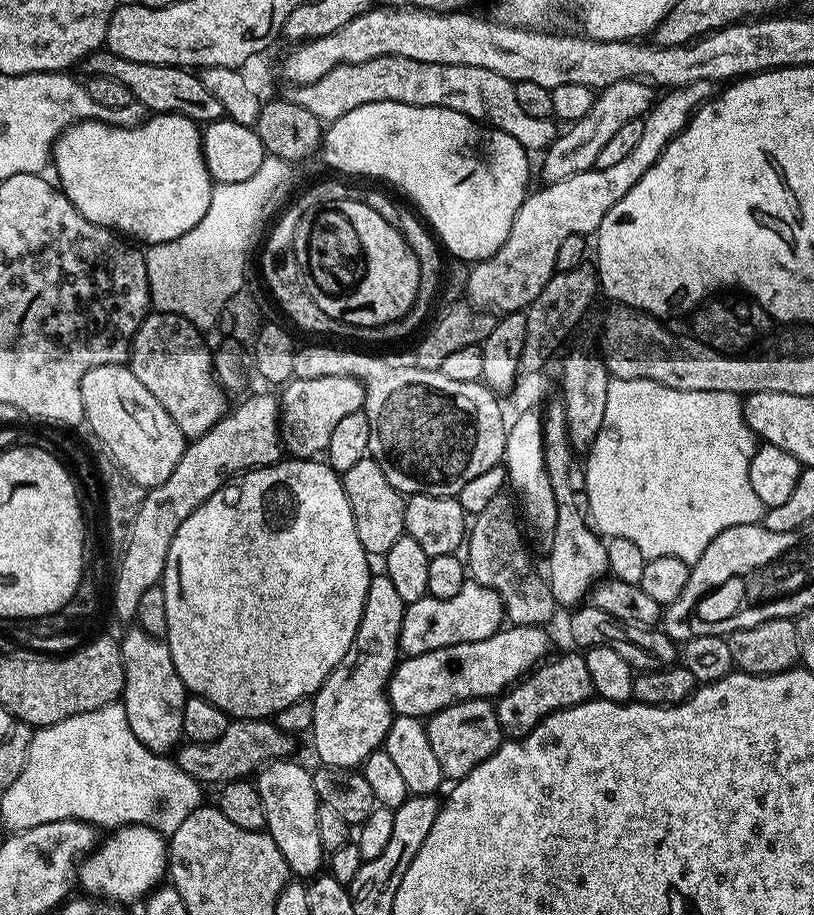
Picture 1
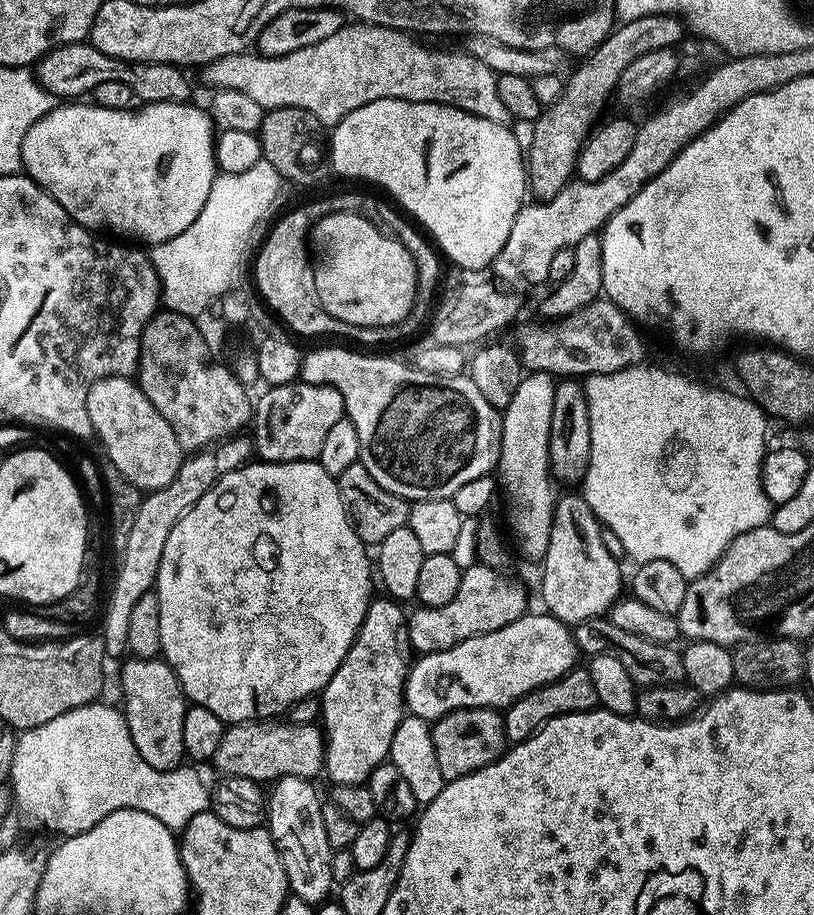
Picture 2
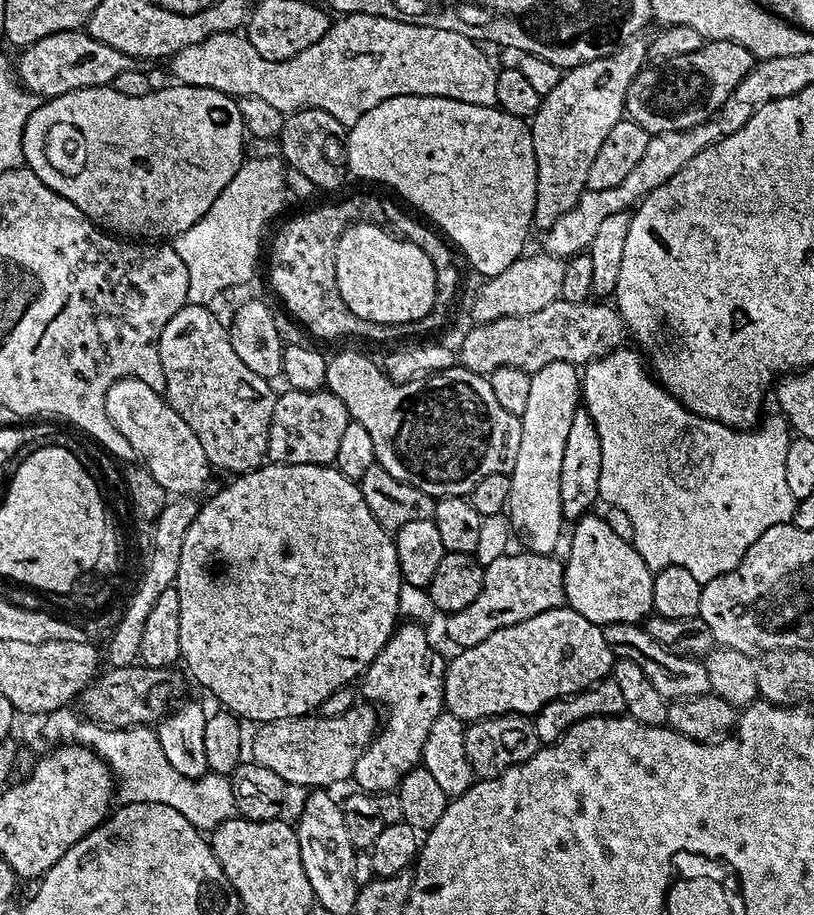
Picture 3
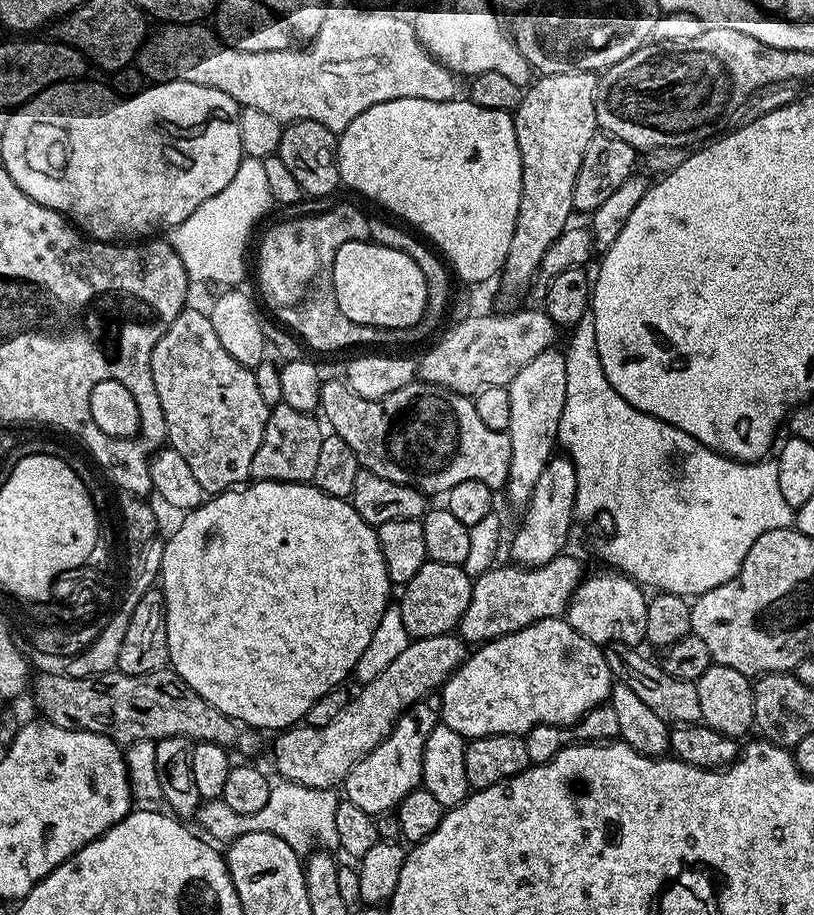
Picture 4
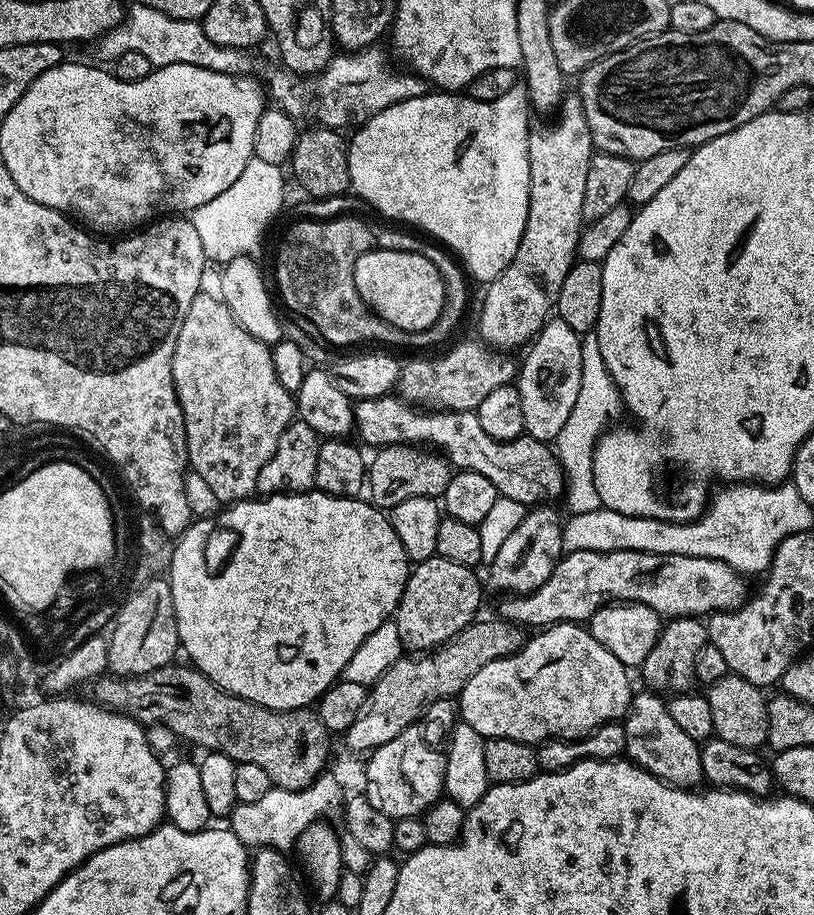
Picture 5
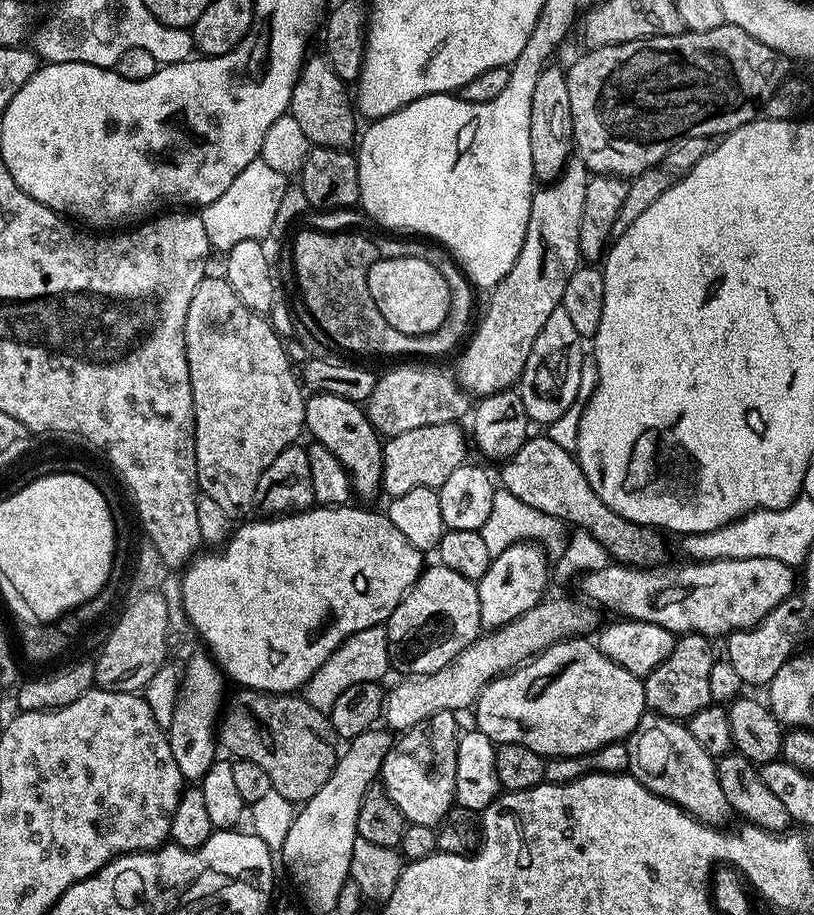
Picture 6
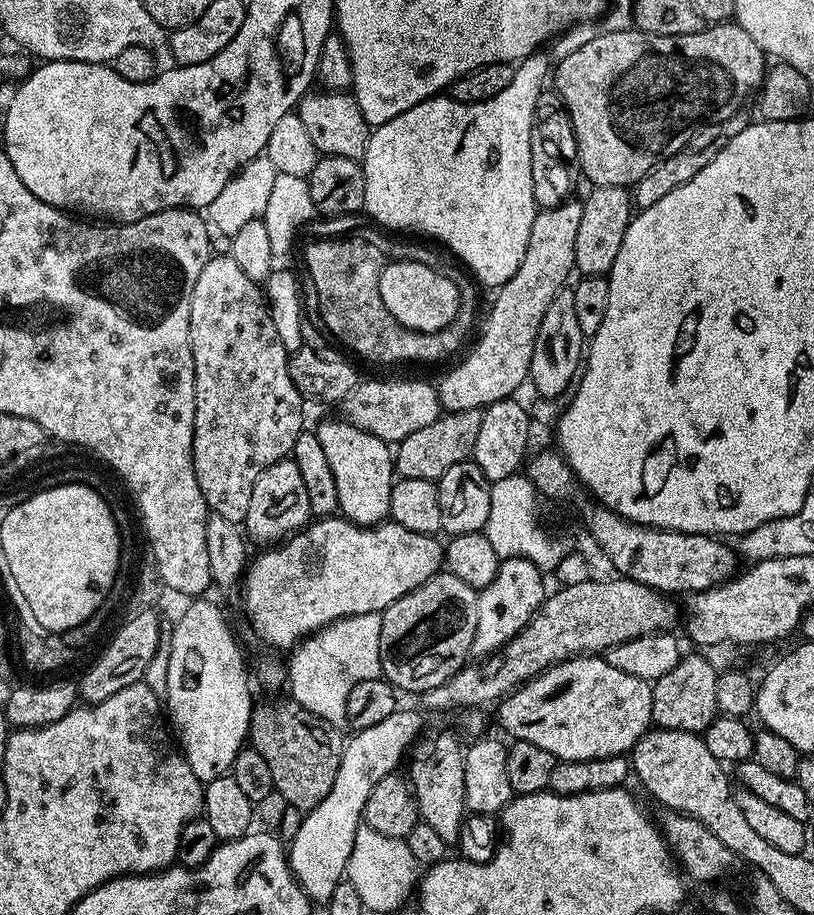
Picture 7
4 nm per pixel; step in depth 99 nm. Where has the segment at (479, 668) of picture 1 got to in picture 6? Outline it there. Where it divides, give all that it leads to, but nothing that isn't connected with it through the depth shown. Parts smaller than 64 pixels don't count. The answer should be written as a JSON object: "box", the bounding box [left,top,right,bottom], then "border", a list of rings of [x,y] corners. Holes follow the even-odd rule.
{"box":[474,638,645,756],"border":[[[588,638],[559,640],[545,652],[539,652],[527,664],[521,664],[504,676],[494,678],[480,691],[474,705],[476,712],[475,731],[486,734],[493,744],[517,744],[530,746],[538,755],[573,756],[598,750],[610,742],[626,741],[645,714],[643,679],[630,670],[622,670],[606,654],[596,649]]]}

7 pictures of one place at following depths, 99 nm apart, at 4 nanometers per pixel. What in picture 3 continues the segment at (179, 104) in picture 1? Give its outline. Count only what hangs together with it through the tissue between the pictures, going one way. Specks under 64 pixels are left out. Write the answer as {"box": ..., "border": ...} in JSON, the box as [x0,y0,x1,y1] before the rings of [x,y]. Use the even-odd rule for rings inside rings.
{"box":[14,31,133,98],"border":[[[83,31],[59,32],[28,45],[19,53],[14,72],[26,92],[37,98],[61,96],[83,88],[103,88],[122,71],[133,67],[131,56],[123,56],[105,44],[97,44]],[[17,72],[17,73],[16,73]],[[20,75],[20,78],[19,76]]]}

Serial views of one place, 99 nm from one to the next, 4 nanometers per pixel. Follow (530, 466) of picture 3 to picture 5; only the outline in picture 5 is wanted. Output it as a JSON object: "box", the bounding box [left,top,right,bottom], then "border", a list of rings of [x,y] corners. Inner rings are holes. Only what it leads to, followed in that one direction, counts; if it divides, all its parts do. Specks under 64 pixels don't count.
{"box":[518,318,582,441],"border":[[[549,318],[531,341],[524,364],[522,360],[519,365],[518,387],[522,398],[524,430],[535,440],[555,441],[562,426],[566,426],[566,418],[570,418],[570,410],[574,410],[574,402],[578,402],[578,390],[582,386],[581,339],[581,333],[570,330],[566,322]]]}

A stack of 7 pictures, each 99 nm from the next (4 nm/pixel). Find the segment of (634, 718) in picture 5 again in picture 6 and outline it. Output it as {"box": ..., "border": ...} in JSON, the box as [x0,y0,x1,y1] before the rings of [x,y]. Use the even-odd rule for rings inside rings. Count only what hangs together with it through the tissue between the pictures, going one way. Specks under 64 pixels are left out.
{"box":[625,710,732,827],"border":[[[648,710],[639,719],[638,726],[628,736],[625,744],[630,755],[629,773],[640,784],[646,786],[652,793],[678,805],[684,812],[690,813],[696,820],[709,827],[721,827],[726,824],[725,821],[728,816],[731,817],[732,811],[726,800],[726,794],[719,785],[715,757],[708,755],[706,750],[703,750],[702,746],[691,737],[687,725]]]}

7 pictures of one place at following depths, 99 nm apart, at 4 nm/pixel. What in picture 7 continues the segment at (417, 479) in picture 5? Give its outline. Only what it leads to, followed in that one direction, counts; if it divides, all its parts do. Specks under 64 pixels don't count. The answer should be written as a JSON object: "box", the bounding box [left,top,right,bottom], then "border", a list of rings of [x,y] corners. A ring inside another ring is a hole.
{"box":[394,408,483,482],"border":[[[479,408],[469,412],[450,412],[441,414],[430,426],[422,426],[422,430],[414,430],[405,440],[399,441],[394,448],[394,472],[400,478],[422,478],[438,482],[450,466],[458,466],[458,462],[469,459],[474,450],[474,442],[478,442],[478,426],[482,426],[483,411]]]}

